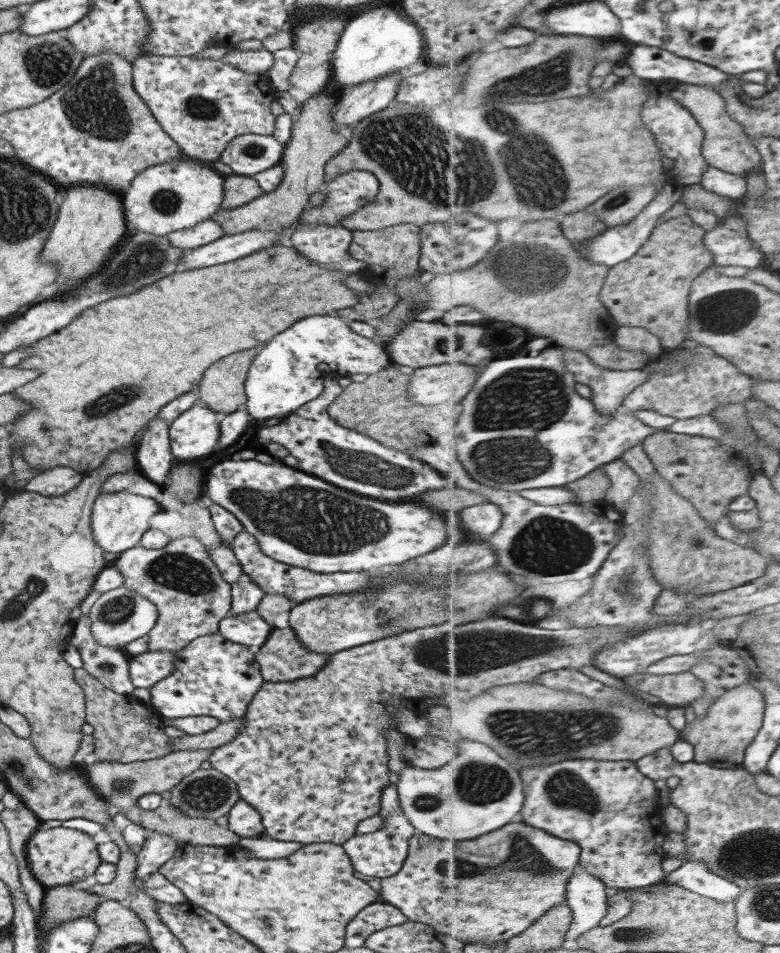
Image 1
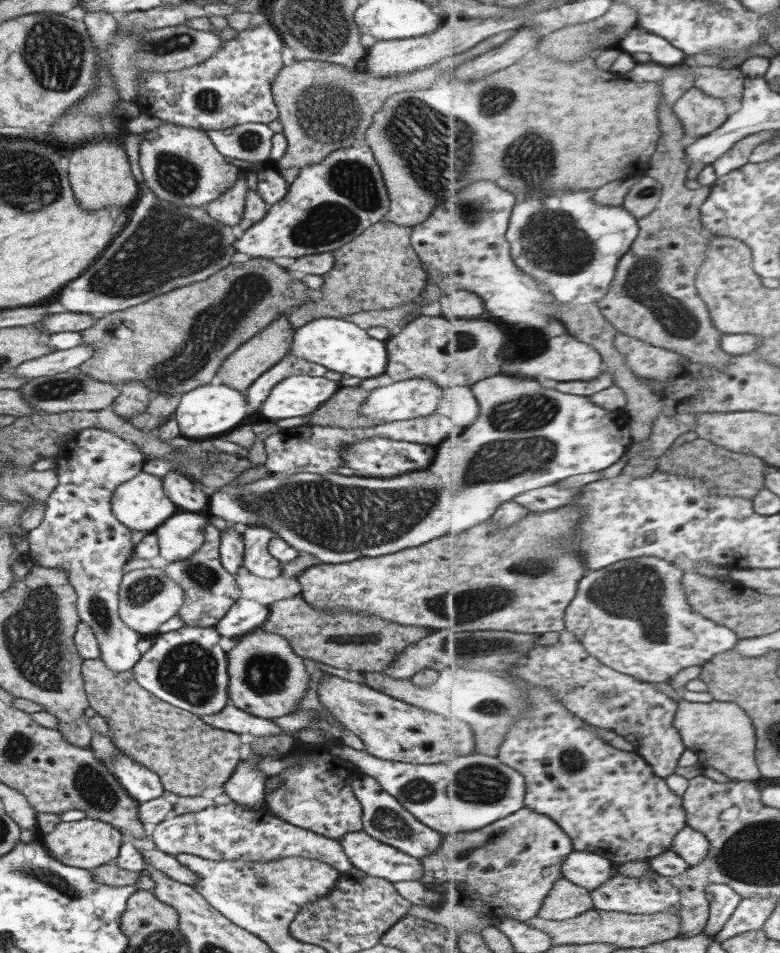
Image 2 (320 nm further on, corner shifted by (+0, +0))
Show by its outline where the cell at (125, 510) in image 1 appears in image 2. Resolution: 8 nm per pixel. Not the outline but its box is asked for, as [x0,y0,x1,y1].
[111,471,175,532]

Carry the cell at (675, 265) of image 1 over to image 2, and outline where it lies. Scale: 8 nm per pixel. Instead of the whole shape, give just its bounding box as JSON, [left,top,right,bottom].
[598,99,733,370]

